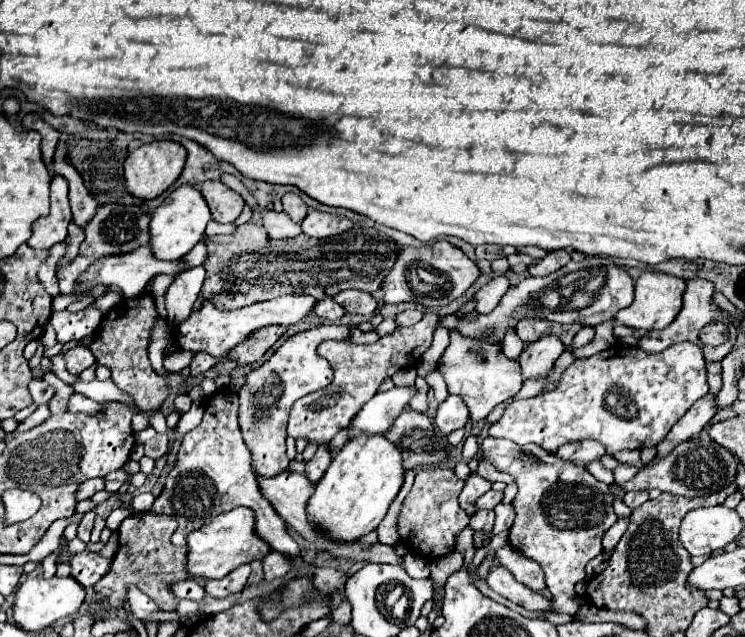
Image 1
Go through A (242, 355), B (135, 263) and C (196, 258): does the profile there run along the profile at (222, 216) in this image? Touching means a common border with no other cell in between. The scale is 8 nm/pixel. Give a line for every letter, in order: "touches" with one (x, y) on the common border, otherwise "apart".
A: apart
B: apart
C: apart

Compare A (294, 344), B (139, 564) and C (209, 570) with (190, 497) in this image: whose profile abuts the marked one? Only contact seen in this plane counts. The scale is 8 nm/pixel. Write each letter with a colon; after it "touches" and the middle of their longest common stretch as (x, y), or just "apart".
A: touches (243, 437)
B: touches (174, 528)
C: touches (227, 511)

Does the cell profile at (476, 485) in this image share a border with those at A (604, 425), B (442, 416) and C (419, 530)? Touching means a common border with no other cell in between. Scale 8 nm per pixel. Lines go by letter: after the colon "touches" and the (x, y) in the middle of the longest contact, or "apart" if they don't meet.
A: apart
B: apart
C: touches (459, 503)

